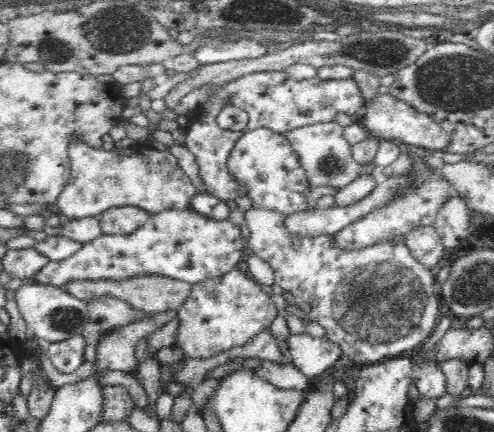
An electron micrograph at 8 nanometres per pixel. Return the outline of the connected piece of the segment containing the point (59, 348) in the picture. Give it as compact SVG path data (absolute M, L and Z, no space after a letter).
M72 335L62 342L52 342L47 345L52 364L62 374L72 374L84 364L84 350L86 350L86 341L82 335Z

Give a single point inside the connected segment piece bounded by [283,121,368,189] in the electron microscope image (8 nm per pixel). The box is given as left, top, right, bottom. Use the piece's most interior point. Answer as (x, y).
(327, 157)

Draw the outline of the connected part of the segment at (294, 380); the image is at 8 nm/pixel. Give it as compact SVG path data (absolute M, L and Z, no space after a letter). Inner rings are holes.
M266 359L254 370L259 378L282 390L303 391L308 386L309 379L293 363L282 365Z

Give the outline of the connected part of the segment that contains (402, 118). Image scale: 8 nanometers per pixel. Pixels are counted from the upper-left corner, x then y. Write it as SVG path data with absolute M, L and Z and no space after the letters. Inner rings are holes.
M389 92L373 98L364 108L365 114L363 114L362 122L372 137L405 142L408 145L424 147L440 153L449 145L450 137L429 114L418 112L408 103L393 97Z

